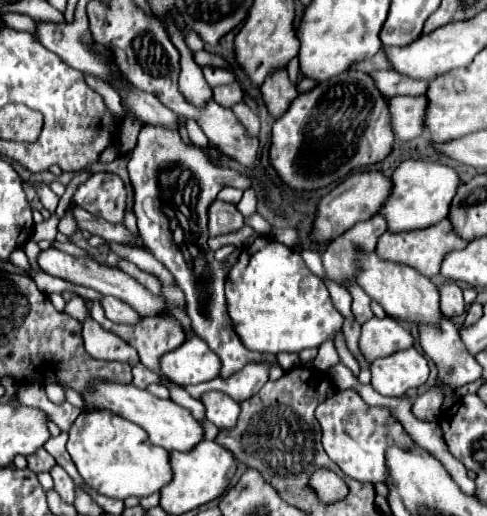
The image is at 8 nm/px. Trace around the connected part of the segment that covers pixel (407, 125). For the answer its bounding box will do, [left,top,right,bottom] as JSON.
[390,95,428,141]

